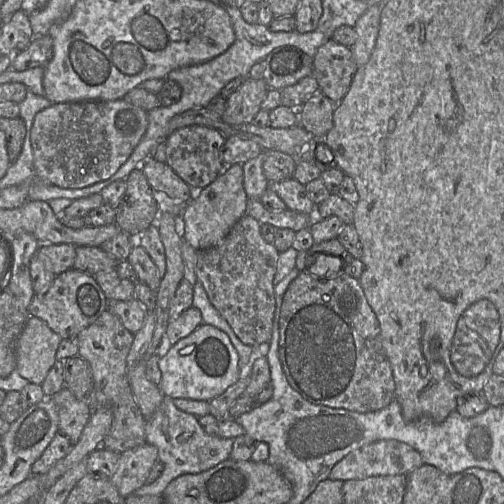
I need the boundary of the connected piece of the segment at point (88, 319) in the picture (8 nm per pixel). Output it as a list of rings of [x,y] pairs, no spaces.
[[[69,269],[56,276],[52,286],[42,295],[35,295],[28,306],[31,316],[45,321],[62,339],[76,336],[108,308],[108,299],[93,275]]]

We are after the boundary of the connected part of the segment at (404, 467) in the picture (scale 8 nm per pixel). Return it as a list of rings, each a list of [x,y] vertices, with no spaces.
[[[378,440],[348,453],[333,466],[328,478],[348,481],[406,475],[422,464],[421,455],[410,445],[397,440]]]

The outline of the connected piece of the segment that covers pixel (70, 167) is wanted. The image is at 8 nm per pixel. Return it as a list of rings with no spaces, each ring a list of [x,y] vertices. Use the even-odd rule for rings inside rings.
[[[123,98],[53,103],[33,120],[30,141],[34,177],[64,189],[81,189],[107,180],[130,157],[147,126],[147,111]]]

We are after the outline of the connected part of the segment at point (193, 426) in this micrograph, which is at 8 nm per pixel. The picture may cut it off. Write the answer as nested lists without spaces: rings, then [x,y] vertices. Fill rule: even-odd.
[[[164,397],[161,405],[145,424],[146,442],[155,446],[158,461],[163,464],[161,475],[151,484],[145,484],[132,495],[162,496],[167,485],[183,474],[197,474],[230,459],[234,438],[208,435],[198,421],[198,417],[179,410],[173,399]]]

